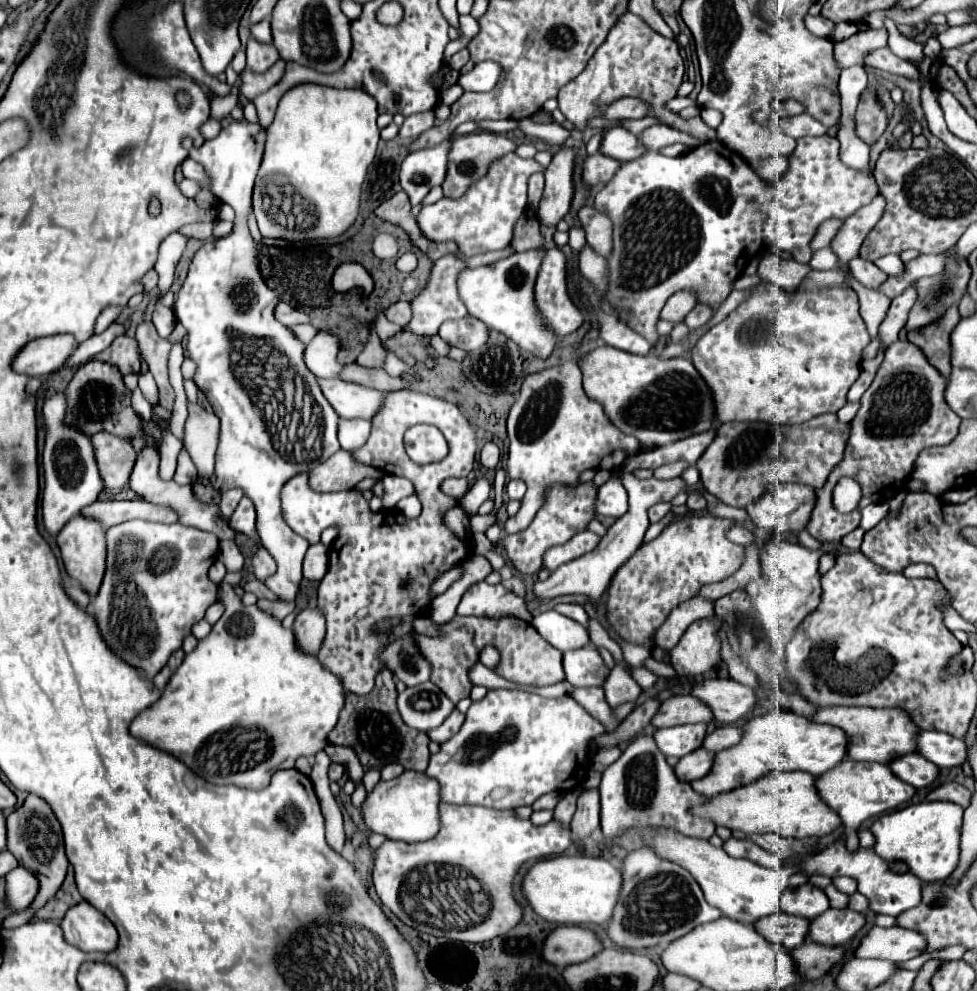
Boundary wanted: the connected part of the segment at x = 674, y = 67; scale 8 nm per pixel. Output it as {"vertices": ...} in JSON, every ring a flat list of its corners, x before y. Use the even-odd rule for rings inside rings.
{"vertices":[[626,13,608,33,606,41,598,47,594,57,588,61,582,75,564,85,558,93,560,111,570,123,578,129,586,127,590,115,598,115,602,105,612,103,620,97,638,97,650,107,650,117,660,119,662,123,696,137,700,143,714,141,716,131,708,127,700,117,682,119,678,113,670,111,666,103,676,97,676,91,684,77,684,61,678,53,678,45,672,39,662,37,652,31,640,17]]}

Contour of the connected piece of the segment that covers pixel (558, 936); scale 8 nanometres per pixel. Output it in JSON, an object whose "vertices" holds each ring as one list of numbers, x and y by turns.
{"vertices":[[562,925,546,935,542,945,542,959,550,961,550,965,566,967,590,959,600,949,602,943,590,929]]}

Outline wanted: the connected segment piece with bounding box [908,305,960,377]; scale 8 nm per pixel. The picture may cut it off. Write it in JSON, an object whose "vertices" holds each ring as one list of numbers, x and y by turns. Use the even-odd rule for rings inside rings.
{"vertices":[[958,305,942,317,942,321,934,321,934,325,926,325,926,329,916,329,908,333,908,339,914,341,926,353,930,365,934,365,944,377,950,377,950,331,960,321]]}

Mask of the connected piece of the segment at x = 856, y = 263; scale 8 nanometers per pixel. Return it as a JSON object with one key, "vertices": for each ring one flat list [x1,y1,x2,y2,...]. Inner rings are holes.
{"vertices":[[854,257,850,261,850,269,854,273,854,277,866,287,866,289,872,289,876,291,878,285,882,285,882,281,886,281,886,273,882,273,874,263,870,261,864,261,862,257]]}

